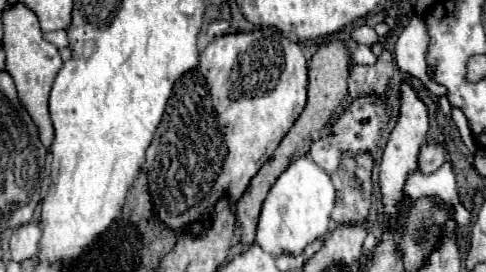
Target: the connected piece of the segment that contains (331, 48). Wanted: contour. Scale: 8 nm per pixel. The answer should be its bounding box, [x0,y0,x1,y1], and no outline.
[235,41,351,245]

